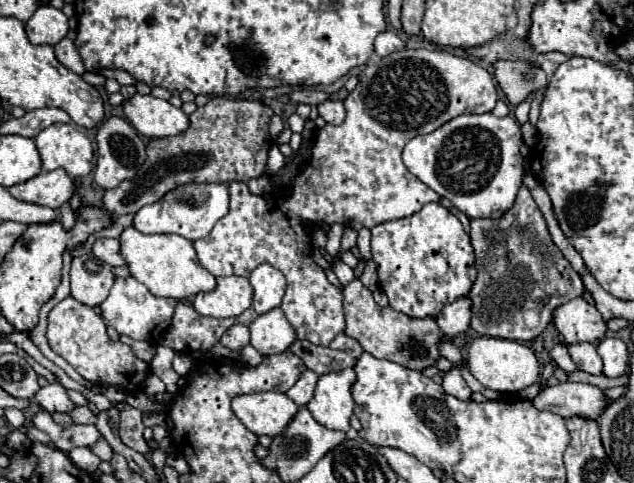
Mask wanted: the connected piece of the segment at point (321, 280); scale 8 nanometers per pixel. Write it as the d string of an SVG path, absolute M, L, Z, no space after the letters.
M399 50L377 64L367 66L361 76L359 84L353 92L349 92L347 104L347 118L341 126L325 124L317 132L315 146L311 150L309 166L295 176L293 192L285 198L269 200L267 196L255 196L249 192L245 182L229 182L229 212L213 226L213 230L193 242L197 252L199 264L207 268L213 276L249 276L259 264L267 262L281 270L287 278L287 304L283 304L285 318L295 328L299 340L309 340L317 346L329 346L329 342L345 330L343 318L343 294L339 288L331 286L325 270L321 266L313 266L313 258L309 252L303 252L299 232L303 224L311 220L323 220L325 224L343 224L353 230L373 228L377 224L399 220L419 212L429 202L439 202L441 196L423 184L417 176L413 176L403 160L401 150L403 146L419 136L429 134L441 128L445 122L459 114L483 114L491 112L497 102L497 88L493 84L493 76L479 64L457 58L443 50Z

